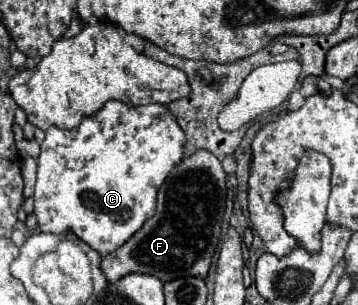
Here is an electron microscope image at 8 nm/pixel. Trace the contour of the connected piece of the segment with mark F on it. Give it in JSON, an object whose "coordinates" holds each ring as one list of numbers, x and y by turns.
{"coordinates":[[197,151,183,159,165,179,157,195,157,209,151,219,115,253,101,259,107,283,115,283,127,273,147,273,161,281,179,277,207,277,215,247,219,243,225,211,227,175,215,155]]}

